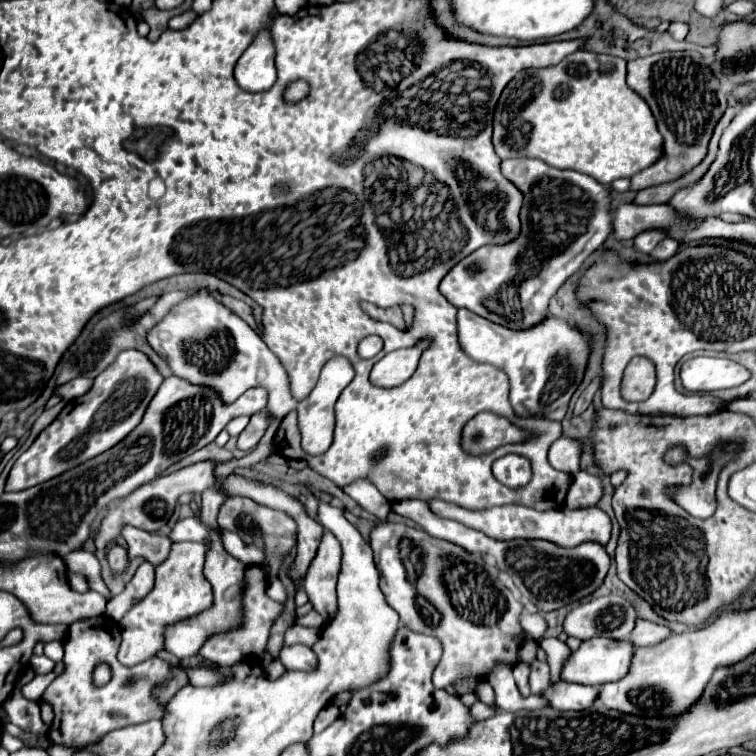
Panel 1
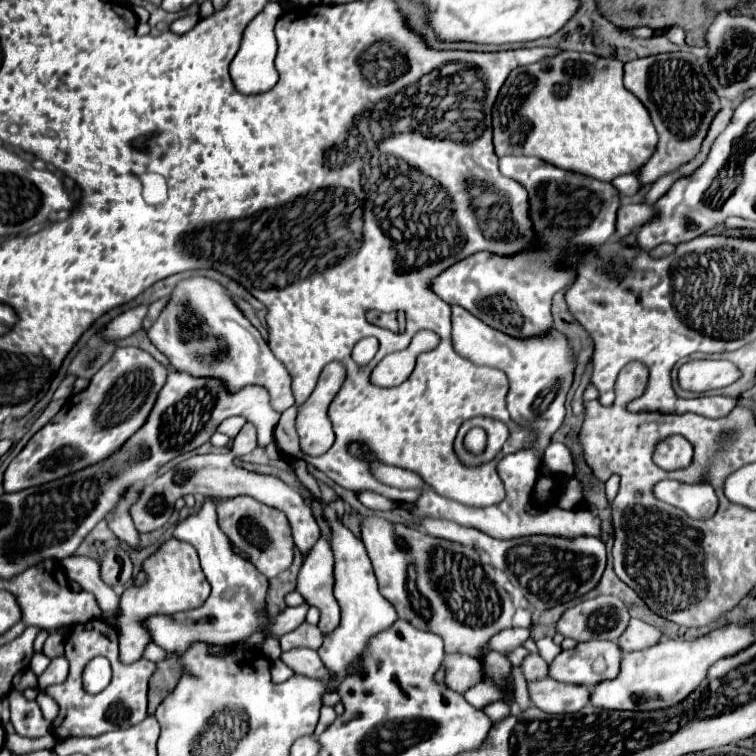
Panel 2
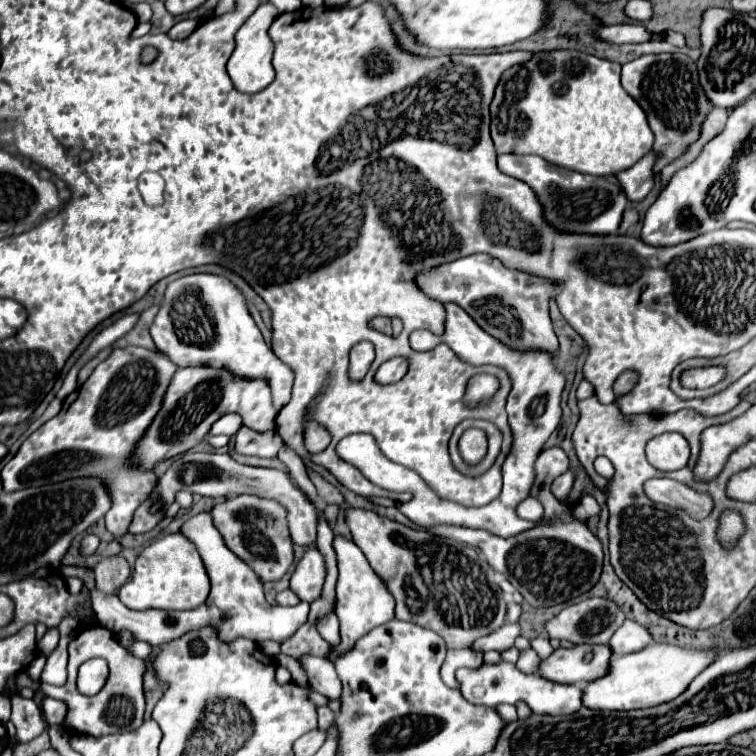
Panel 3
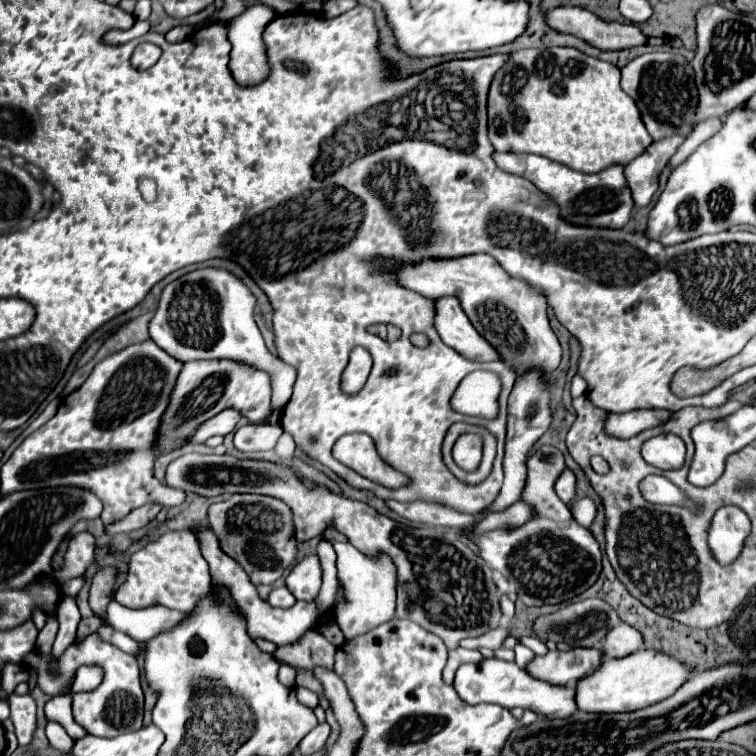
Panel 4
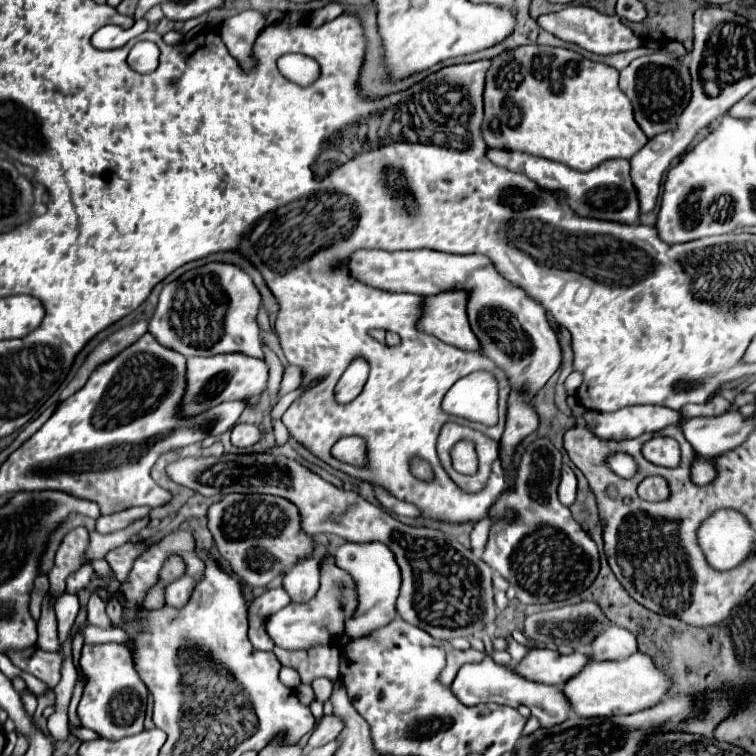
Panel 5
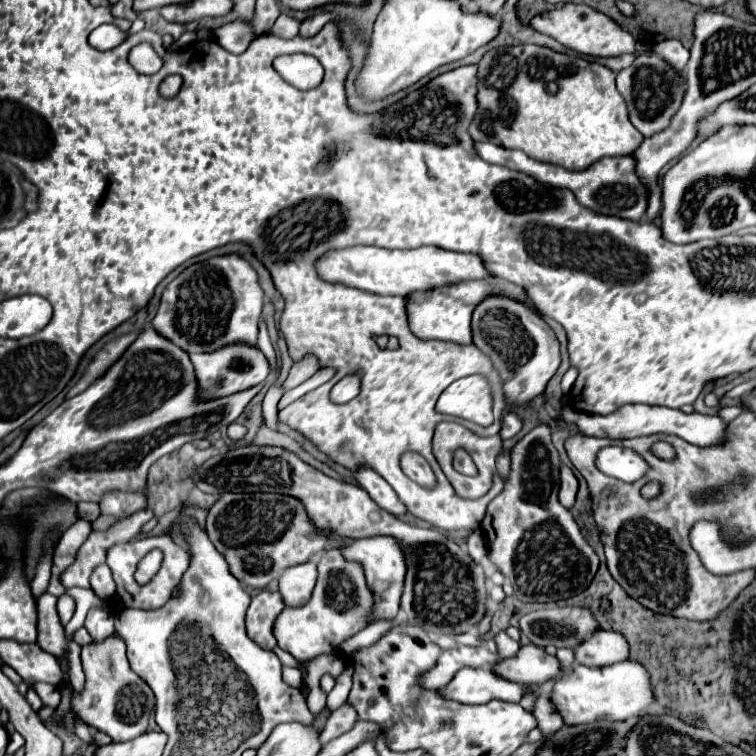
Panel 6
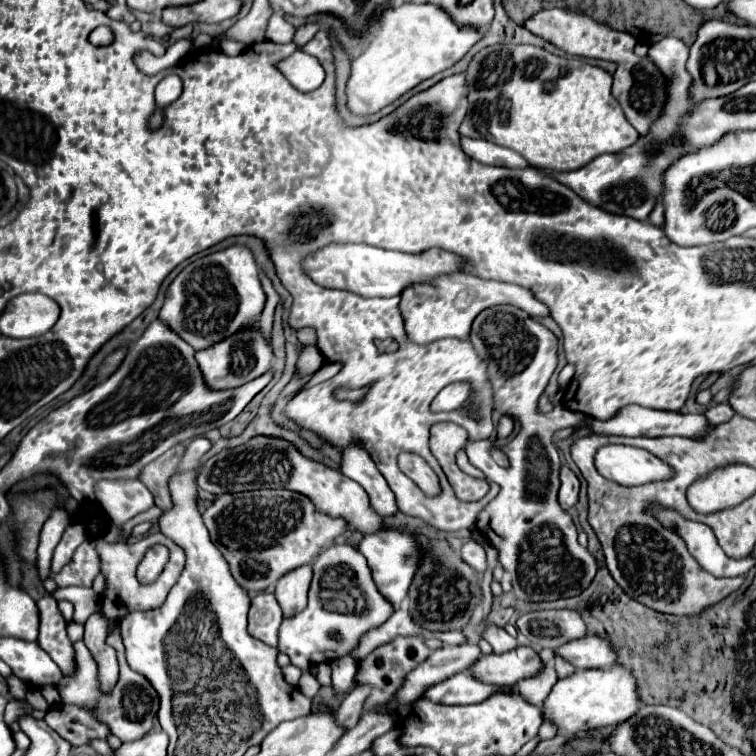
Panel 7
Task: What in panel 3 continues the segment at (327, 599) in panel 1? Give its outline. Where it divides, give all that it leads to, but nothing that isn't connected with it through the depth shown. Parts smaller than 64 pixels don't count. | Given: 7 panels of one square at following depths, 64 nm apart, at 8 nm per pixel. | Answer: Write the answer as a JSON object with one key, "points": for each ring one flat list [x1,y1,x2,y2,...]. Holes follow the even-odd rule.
{"points":[[314,548,308,550,302,560,296,564,296,570,290,578,290,590,306,602,314,602,320,596,322,584,324,584,324,558],[334,611,321,618,316,627,322,638,330,645,337,645,340,642,339,620]]}

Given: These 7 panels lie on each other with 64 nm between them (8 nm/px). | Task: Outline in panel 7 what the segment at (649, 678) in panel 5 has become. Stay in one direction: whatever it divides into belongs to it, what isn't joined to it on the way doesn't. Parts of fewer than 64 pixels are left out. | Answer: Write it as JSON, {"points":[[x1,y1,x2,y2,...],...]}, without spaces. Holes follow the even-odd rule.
{"points":[[614,666,610,670,576,670,572,676,558,680,542,704,542,718,564,734,578,734,624,722,638,708,640,702,636,696,636,680,632,672]]}

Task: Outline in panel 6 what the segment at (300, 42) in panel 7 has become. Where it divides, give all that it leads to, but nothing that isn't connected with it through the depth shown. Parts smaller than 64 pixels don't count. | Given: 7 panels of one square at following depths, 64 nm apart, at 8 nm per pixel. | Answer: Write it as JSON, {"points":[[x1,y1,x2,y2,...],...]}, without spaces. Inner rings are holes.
{"points":[[318,14,318,16,314,16,314,18,308,18,308,20,304,20,302,24,300,24,300,36,304,36,304,38,312,38,314,34,318,34,320,32,320,28,326,24,330,20,330,14]]}

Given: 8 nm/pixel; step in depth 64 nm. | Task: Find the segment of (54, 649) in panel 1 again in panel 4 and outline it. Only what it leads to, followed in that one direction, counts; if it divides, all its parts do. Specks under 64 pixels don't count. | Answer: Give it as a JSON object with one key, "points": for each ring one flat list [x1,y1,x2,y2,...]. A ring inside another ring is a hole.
{"points":[[46,616,46,624,40,630,38,640,36,640,36,650,42,652,42,654,50,654,54,638,56,638,56,632,58,632,58,620,56,620,56,616]]}

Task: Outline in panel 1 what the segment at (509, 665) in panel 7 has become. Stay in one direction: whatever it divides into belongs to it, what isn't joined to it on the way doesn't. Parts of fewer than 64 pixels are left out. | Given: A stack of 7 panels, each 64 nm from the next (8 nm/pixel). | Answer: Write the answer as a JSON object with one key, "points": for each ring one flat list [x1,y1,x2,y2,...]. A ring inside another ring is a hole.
{"points":[[590,638,580,644,578,650,564,660,560,680,600,686,620,680,630,666,632,646,630,642,610,638]]}

